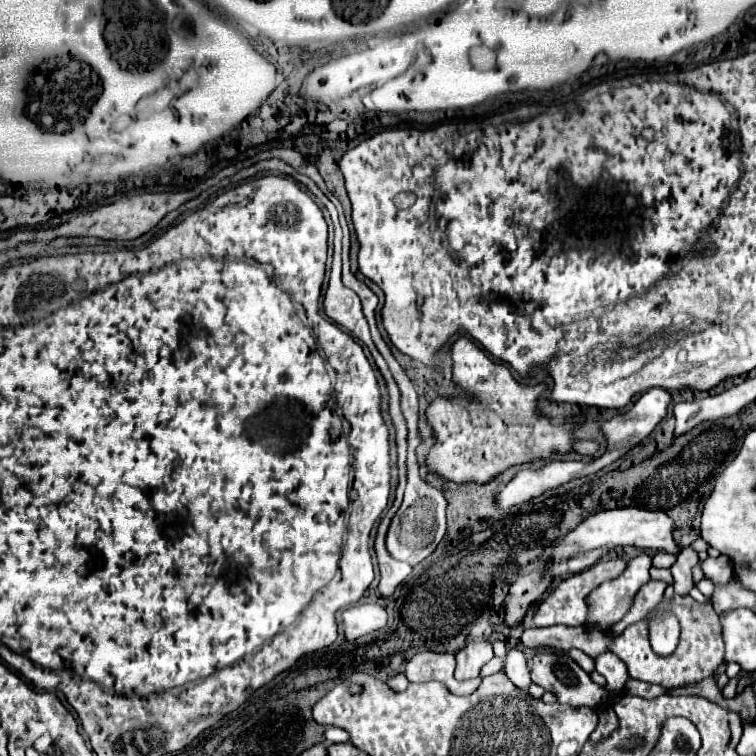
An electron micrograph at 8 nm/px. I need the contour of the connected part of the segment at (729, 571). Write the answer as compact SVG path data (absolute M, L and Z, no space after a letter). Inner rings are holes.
M719 555L715 559L709 557L707 561L701 563L701 569L705 579L713 581L713 585L727 585L733 579L733 565L731 559L725 555Z

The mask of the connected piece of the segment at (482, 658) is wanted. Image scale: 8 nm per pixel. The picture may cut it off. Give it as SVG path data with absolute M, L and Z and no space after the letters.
M473 641L467 643L457 655L455 679L477 679L481 675L481 667L493 657L493 645L489 641Z

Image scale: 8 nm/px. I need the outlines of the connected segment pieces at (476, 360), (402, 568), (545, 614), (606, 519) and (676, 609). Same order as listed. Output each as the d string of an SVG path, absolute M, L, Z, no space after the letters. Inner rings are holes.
M459 337L451 345L451 359L453 383L477 403L463 405L461 399L437 397L427 407L425 421L435 437L435 443L425 459L429 473L457 485L485 485L497 475L505 473L509 467L547 459L555 453L579 453L587 457L597 453L597 441L575 437L575 429L581 427L579 419L569 417L565 423L553 425L537 411L537 399L546 389L545 384L523 385L511 375L509 369L499 369L499 365L493 363L469 337Z
M399 467L399 483L395 489L395 501L393 507L387 511L387 515L381 519L379 527L377 527L377 535L375 535L375 555L377 555L377 563L379 563L379 571L381 571L381 583L379 583L379 593L383 597L391 597L397 589L399 583L405 581L405 577L411 573L411 565L395 561L389 557L387 549L385 549L385 533L389 527L391 517L395 515L395 511L401 505L401 497L403 497L403 487L405 487L405 467Z
M609 559L609 561L599 561L597 565L581 571L581 573L575 573L567 579L563 579L545 599L543 603L537 607L535 611L535 625L537 627L551 627L551 625L569 625L569 627L579 627L587 621L587 595L599 587L599 583L605 583L607 579L615 579L615 575L621 575L623 573L623 567L627 567L629 559Z
M623 507L623 509L611 509L601 511L597 515L587 517L577 529L567 533L563 539L559 539L557 547L551 553L551 559L555 563L569 559L577 549L597 549L597 547L619 547L619 545L635 545L645 551L667 551L667 553L679 553L679 541L673 535L675 523L673 519L663 511L643 509L643 507Z
M675 595L671 601L661 601L657 607L671 607L671 611L677 615L681 623L681 639L669 657L661 657L653 653L649 635L647 635L647 621L637 621L629 625L615 641L609 646L621 661L627 663L629 675L639 681L647 683L657 683L663 687L687 687L693 683L699 683L705 677L711 677L721 663L725 663L725 645L721 639L721 623L719 615L715 613L713 605L707 603L697 603L689 595Z

